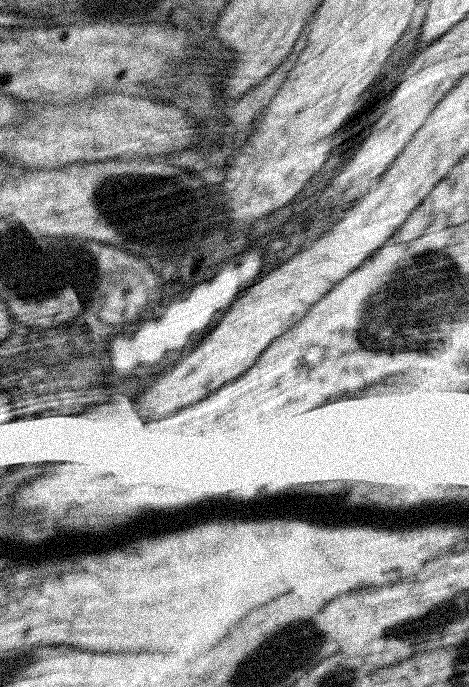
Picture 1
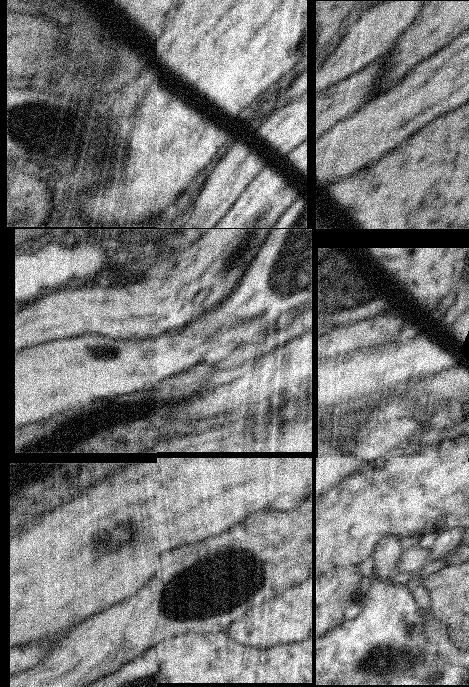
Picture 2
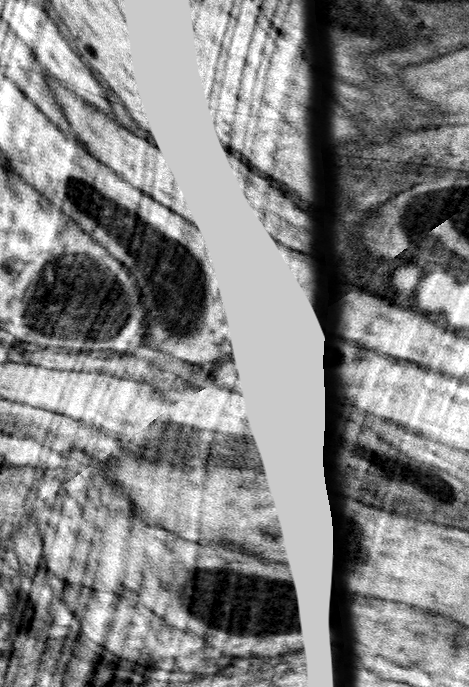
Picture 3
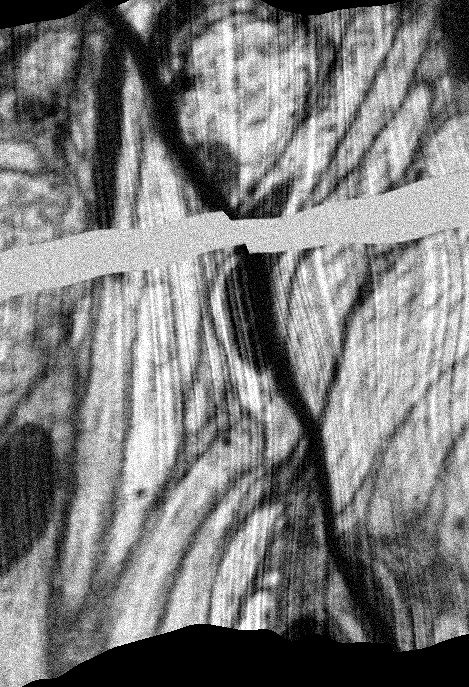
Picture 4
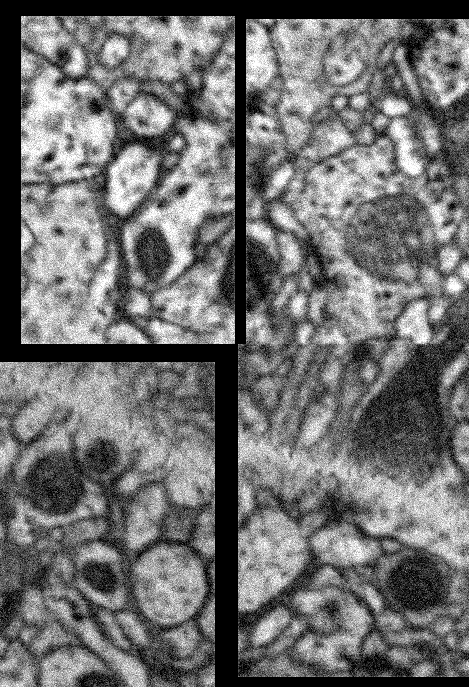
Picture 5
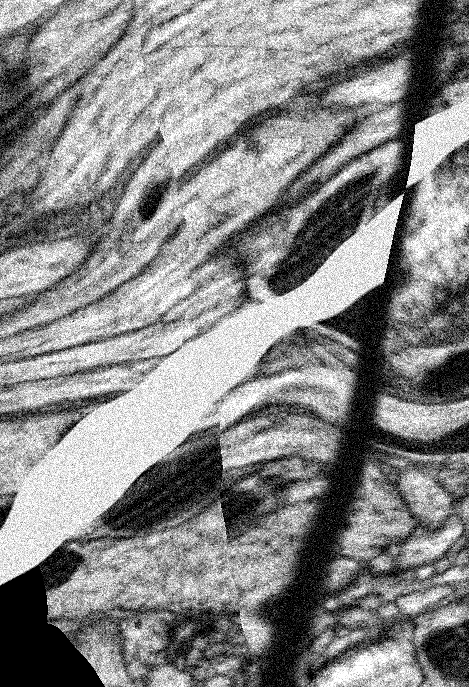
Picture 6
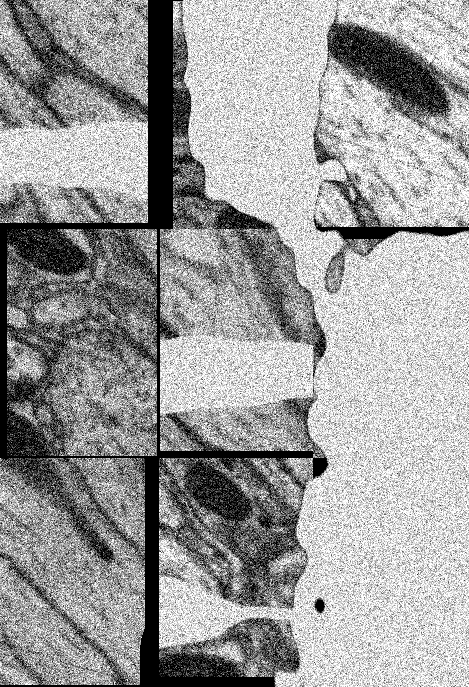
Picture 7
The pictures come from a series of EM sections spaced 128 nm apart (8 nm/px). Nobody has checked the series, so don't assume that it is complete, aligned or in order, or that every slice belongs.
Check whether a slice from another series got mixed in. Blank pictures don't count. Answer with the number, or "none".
5

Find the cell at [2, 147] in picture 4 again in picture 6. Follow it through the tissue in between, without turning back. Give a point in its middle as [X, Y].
[431, 504]

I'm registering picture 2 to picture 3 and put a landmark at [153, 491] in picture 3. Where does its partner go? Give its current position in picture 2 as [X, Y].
[261, 478]

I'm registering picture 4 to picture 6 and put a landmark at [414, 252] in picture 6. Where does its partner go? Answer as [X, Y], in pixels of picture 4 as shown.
[212, 151]

